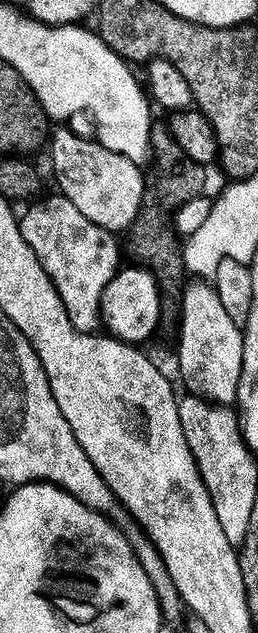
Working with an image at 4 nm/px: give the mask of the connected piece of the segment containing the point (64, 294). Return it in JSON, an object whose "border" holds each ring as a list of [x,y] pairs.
{"border":[[[54,194],[38,204],[30,203],[25,213],[20,213],[21,233],[31,246],[35,258],[51,278],[55,290],[65,307],[71,326],[81,332],[92,333],[96,324],[102,323],[101,299],[107,282],[119,270],[117,264],[117,239],[107,228],[101,228],[79,210],[66,196]]]}

